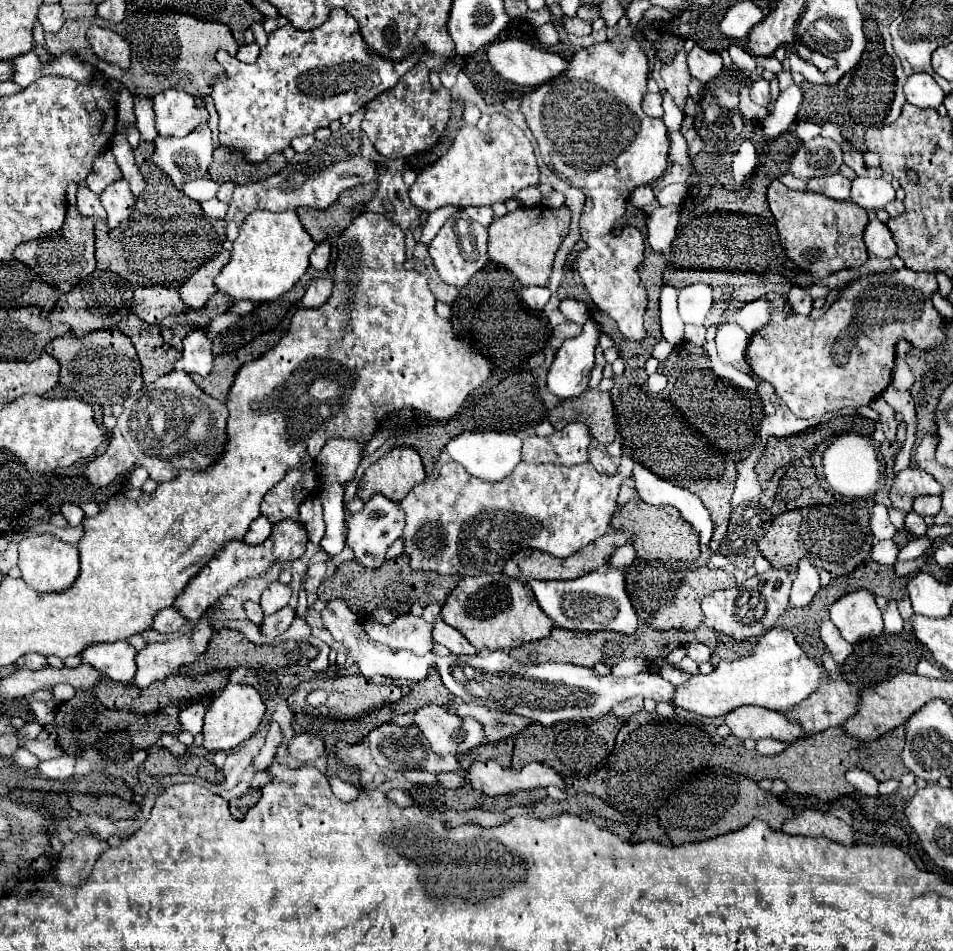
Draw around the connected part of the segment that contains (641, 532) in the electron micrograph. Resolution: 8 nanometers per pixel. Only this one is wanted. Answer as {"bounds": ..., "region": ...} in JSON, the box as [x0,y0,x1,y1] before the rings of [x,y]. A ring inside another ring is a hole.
{"bounds":[612,500,700,570],"region":[[[630,500],[628,504],[616,508],[616,514],[612,516],[612,526],[618,530],[634,532],[632,544],[636,548],[636,554],[640,552],[640,558],[644,556],[654,562],[654,558],[664,554],[666,558],[676,560],[676,566],[682,564],[686,570],[690,570],[692,564],[696,564],[700,558],[698,532],[688,522],[684,522],[678,510],[672,506],[652,506],[652,504],[644,504],[638,500],[636,502]]]}

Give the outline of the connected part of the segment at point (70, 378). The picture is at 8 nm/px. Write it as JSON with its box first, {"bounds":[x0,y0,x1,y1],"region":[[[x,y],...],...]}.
{"bounds":[46,328,136,406],"region":[[[118,328],[98,330],[82,338],[74,334],[60,336],[46,346],[46,352],[54,356],[62,366],[60,386],[64,390],[76,392],[76,398],[92,406],[122,404],[130,392],[136,392],[136,350],[132,340]]]}

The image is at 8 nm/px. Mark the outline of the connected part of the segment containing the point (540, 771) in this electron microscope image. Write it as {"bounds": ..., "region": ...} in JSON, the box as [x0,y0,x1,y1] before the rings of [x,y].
{"bounds":[466,760,566,796],"region":[[[494,760],[476,762],[474,766],[470,766],[470,770],[466,770],[466,776],[472,788],[488,796],[502,796],[518,790],[534,790],[548,786],[558,786],[560,790],[566,790],[564,778],[556,774],[550,766],[540,762],[530,762],[520,770],[502,768]]]}

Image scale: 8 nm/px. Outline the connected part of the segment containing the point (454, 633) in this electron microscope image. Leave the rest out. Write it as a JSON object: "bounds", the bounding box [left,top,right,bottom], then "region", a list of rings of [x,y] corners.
{"bounds":[434,618,478,656],"region":[[[440,618],[434,624],[434,642],[444,644],[452,654],[464,654],[464,656],[476,656],[478,654],[478,648],[468,644],[466,638],[456,628],[448,626]]]}

